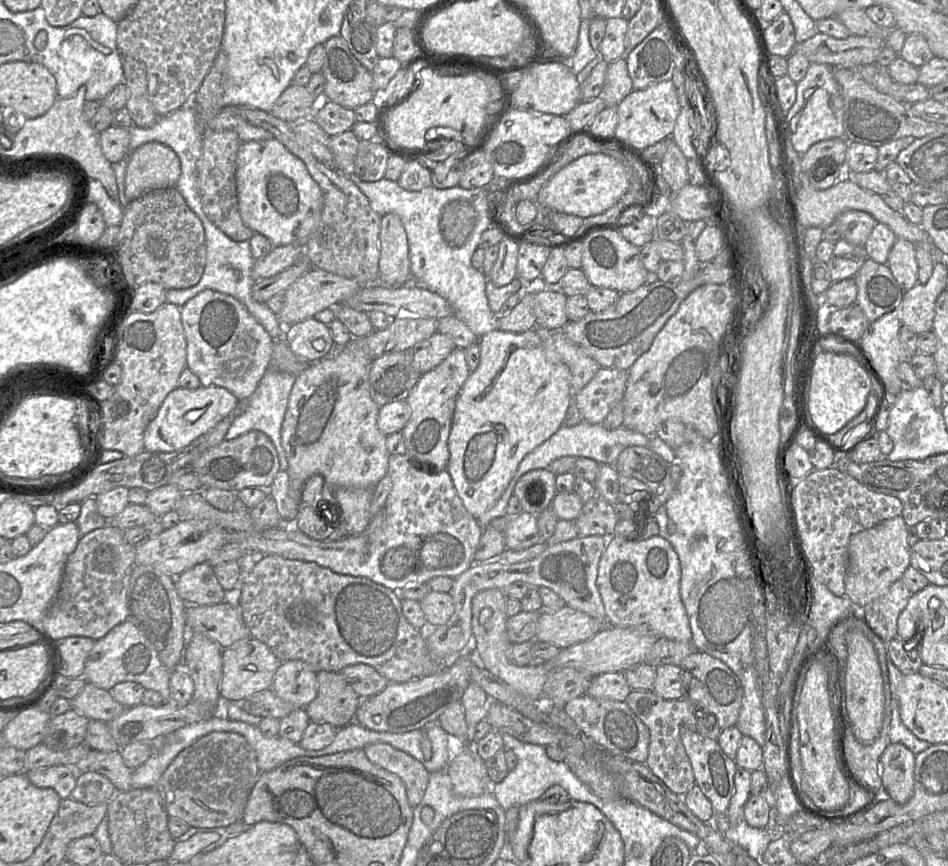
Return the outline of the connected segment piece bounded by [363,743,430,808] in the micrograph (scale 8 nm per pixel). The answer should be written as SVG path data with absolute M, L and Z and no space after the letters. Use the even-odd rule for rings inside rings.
M387 743L369 744L363 750L373 764L396 774L403 780L408 802L413 808L421 802L430 775L421 762Z

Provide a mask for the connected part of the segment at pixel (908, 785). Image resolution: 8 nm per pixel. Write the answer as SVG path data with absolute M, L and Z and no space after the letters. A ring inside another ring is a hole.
M890 743L880 756L882 792L898 804L910 800L914 792L915 754L902 743Z

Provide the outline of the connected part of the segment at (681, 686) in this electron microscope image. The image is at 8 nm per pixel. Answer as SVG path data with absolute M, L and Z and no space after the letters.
M664 664L656 667L656 678L652 691L665 700L678 700L686 696L691 674L679 666Z

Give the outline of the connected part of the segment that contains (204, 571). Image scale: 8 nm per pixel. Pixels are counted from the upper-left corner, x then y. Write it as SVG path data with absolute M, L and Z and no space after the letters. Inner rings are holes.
M206 562L175 577L175 586L187 605L214 605L228 598L228 592L219 584L213 567Z

